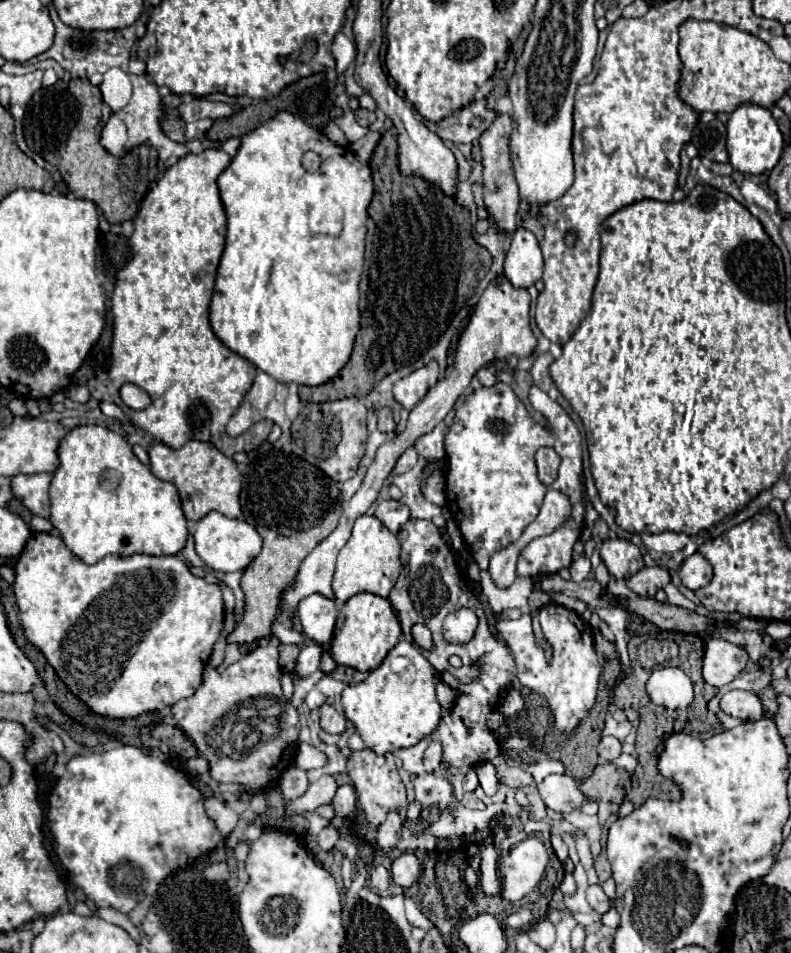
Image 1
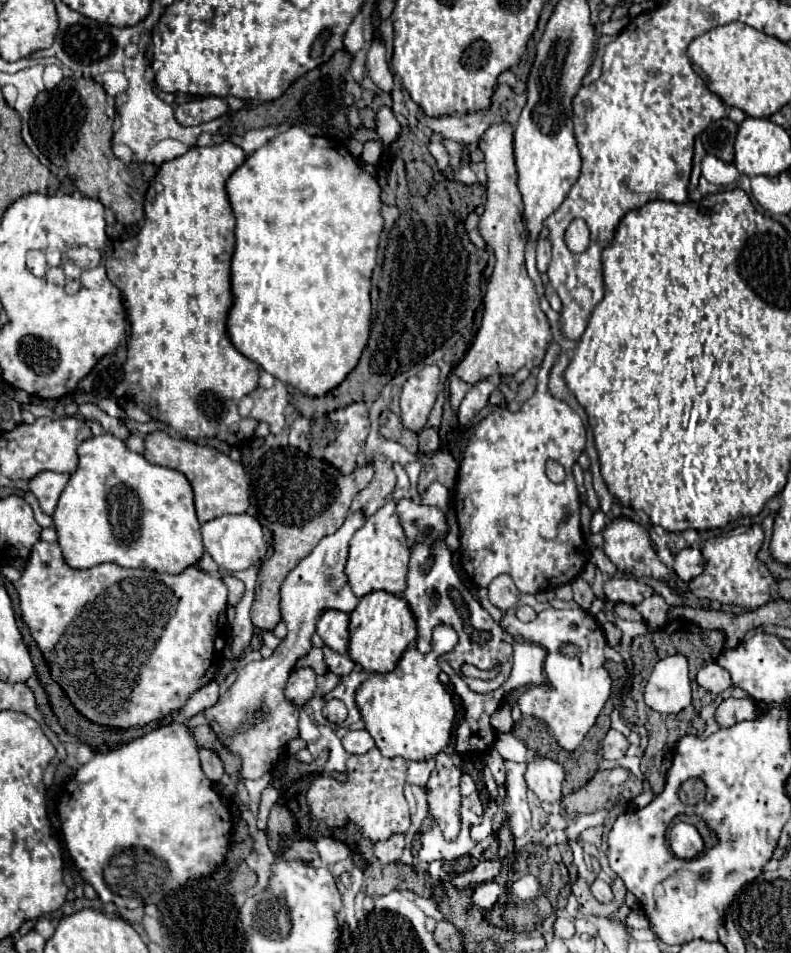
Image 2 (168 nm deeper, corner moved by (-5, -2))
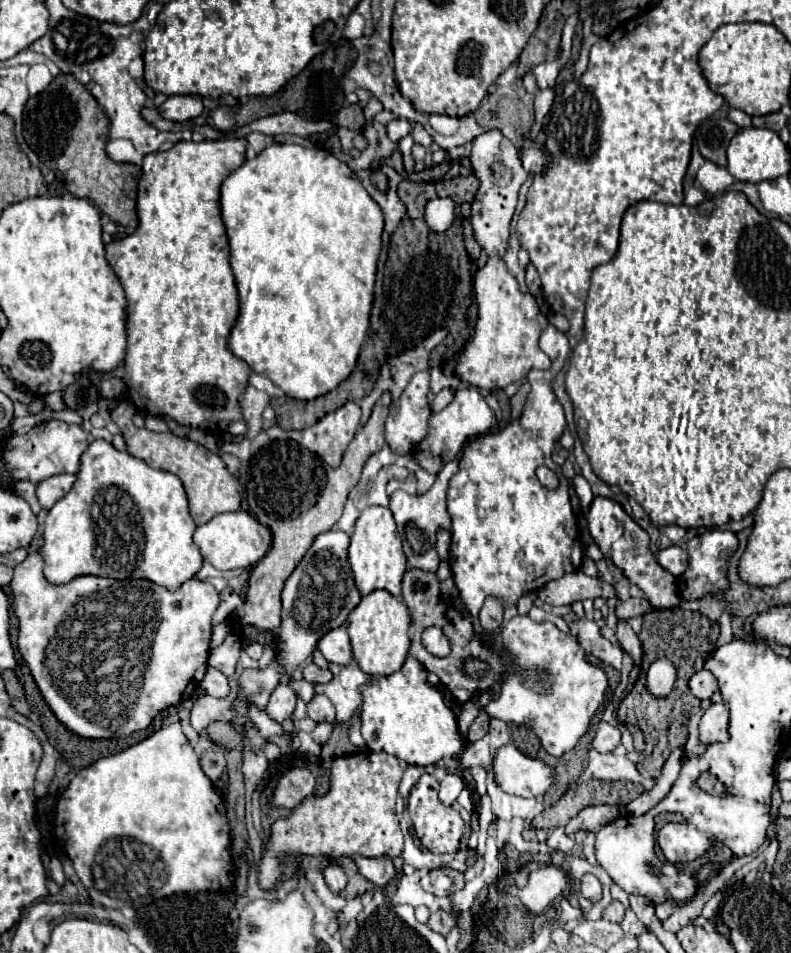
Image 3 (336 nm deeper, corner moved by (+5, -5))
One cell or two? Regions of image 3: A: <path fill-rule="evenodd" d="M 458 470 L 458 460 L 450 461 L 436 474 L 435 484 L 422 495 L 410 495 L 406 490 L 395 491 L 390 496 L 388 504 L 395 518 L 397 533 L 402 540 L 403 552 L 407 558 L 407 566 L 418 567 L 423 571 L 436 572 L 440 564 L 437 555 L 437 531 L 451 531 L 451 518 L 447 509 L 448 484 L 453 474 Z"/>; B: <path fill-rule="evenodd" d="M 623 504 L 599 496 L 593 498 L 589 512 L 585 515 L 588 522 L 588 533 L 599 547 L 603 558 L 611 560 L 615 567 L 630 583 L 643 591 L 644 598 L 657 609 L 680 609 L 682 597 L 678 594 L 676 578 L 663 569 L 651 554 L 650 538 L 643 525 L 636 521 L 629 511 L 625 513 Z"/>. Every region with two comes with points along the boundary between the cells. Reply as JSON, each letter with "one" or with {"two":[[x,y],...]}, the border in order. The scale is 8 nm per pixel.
{"A":"one","B":"one"}

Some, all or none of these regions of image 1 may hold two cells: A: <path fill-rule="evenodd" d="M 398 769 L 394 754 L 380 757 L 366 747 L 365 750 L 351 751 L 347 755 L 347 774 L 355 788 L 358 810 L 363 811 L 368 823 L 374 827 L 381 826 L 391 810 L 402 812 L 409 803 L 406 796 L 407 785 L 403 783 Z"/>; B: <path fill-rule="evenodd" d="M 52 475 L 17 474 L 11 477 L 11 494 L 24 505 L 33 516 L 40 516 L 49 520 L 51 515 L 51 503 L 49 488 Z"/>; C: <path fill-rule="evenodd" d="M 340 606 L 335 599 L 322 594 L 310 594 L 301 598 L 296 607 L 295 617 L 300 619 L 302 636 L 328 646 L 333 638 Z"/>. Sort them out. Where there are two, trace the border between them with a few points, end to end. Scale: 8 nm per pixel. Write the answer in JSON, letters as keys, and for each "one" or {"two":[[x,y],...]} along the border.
{"A":"one","B":"one","C":"one"}

